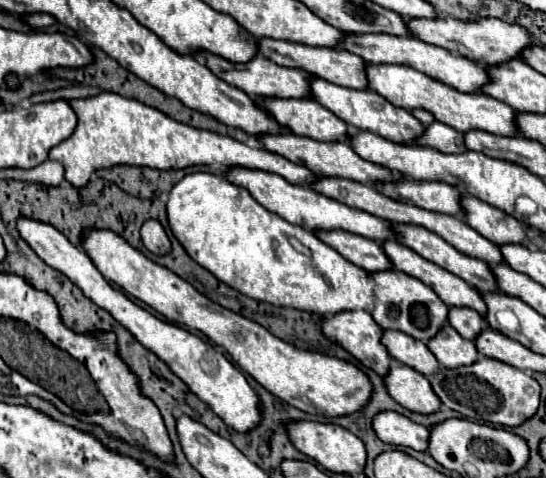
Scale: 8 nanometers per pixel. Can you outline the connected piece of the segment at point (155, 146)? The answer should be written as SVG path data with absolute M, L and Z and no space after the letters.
M102 92L92 98L72 100L70 104L78 116L76 132L66 140L66 144L58 144L52 148L48 158L64 166L64 180L74 188L86 186L92 172L100 168L112 168L118 164L170 170L180 166L218 162L224 166L238 164L238 166L276 172L292 184L306 184L314 180L314 174L308 168L292 164L286 158L266 152L264 148L250 148L228 136L184 126L182 122L168 118L166 114L160 114L160 110L156 108L144 106L142 102L124 98L114 92Z

